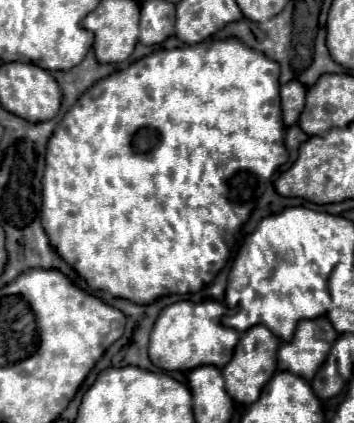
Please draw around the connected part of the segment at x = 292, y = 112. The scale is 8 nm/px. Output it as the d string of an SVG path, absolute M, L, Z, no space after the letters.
M290 81L282 85L280 89L282 97L282 121L286 127L294 125L304 109L304 97L306 97L306 87L300 81Z

